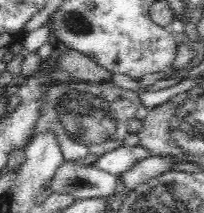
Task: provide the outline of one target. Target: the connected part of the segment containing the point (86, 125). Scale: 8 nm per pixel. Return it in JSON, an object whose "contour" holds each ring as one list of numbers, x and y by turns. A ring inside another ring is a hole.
{"contour":[[69,76,68,80,48,84,39,104,41,104,39,118,36,120,33,134,26,140,26,145,40,134,54,134,64,162,70,163,80,160,80,158,86,158,90,154,102,156,106,152,123,146,123,141,126,136,129,136,128,123,135,118,135,114,141,106,141,100,139,93,118,87,111,80,102,80,98,84,91,84]]}

